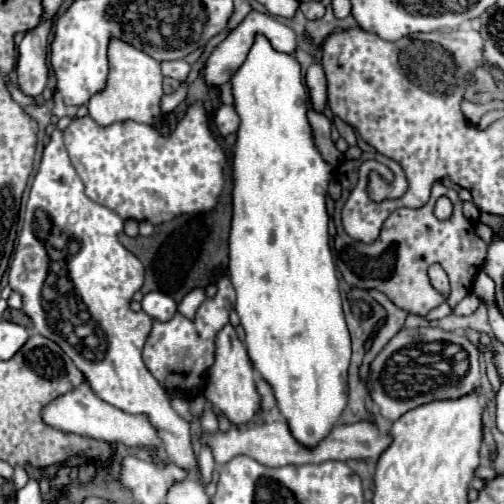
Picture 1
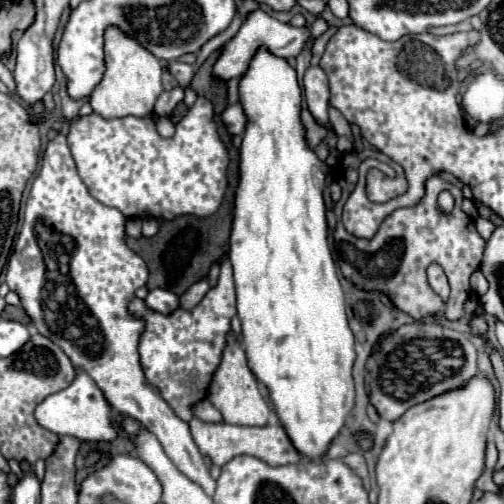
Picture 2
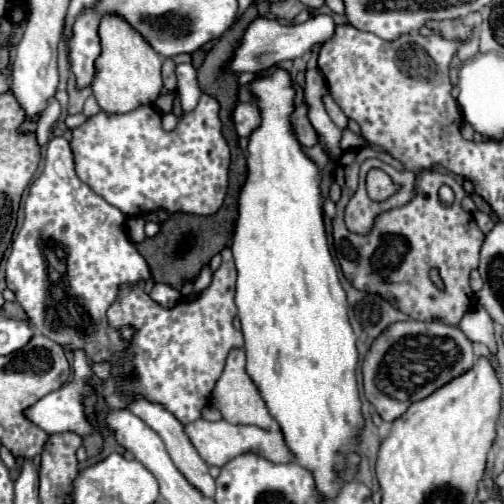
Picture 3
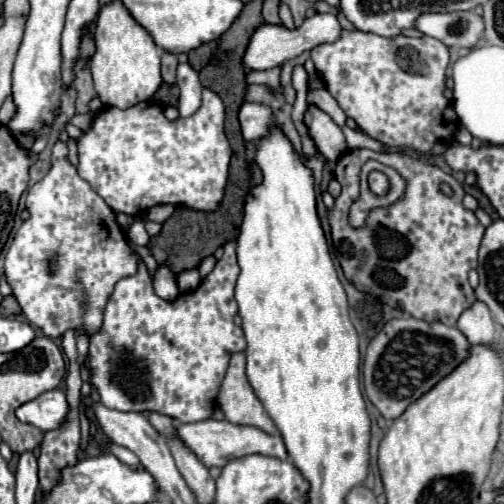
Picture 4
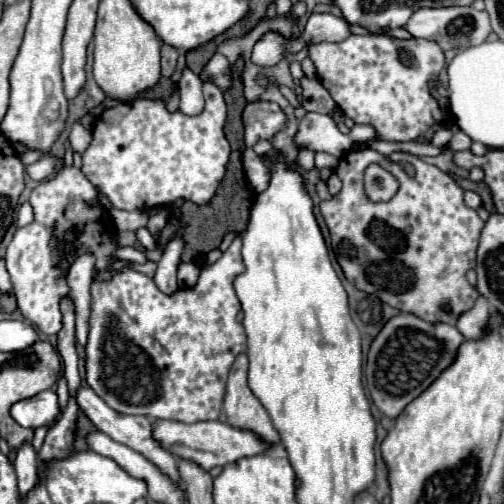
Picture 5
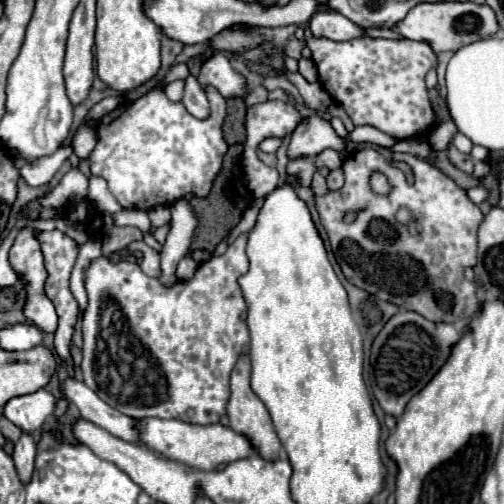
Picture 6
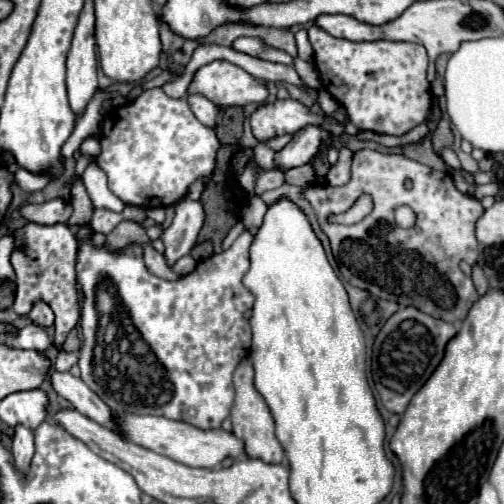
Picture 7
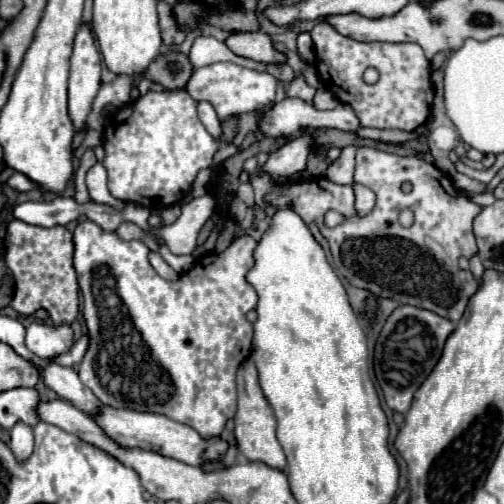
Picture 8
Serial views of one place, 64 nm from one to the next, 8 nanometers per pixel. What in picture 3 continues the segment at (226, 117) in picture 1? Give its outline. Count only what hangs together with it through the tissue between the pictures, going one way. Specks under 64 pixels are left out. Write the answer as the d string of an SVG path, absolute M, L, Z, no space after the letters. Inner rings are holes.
M238 104L232 118L238 134L248 138L260 126L260 108L256 104Z

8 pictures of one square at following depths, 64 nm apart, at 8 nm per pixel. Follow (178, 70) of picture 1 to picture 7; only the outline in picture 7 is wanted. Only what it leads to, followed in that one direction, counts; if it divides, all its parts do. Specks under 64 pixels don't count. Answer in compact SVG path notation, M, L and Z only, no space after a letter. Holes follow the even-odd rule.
M192 94L192 96L188 96L188 102L190 102L190 108L192 108L194 116L204 126L210 126L210 128L218 126L218 110L216 110L216 106L208 98L204 98L200 94Z

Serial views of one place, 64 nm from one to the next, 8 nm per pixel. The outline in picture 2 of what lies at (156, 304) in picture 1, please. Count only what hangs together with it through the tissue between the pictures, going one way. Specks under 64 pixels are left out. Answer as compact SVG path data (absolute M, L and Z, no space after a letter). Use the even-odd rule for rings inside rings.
M154 288L146 296L146 304L148 304L148 308L152 308L156 312L170 314L178 308L178 296L174 292L164 292L164 288Z

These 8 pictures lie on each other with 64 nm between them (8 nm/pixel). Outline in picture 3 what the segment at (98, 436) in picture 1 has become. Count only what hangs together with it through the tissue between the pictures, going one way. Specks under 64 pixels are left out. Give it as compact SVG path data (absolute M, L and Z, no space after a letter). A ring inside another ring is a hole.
M76 350L74 352L74 360L78 360L78 370L74 370L72 380L68 384L64 384L60 390L54 390L50 394L46 394L36 404L32 404L32 408L28 408L24 412L24 416L30 422L34 422L38 428L42 428L48 434L58 434L58 432L72 430L72 432L78 432L80 436L88 436L94 430L92 424L90 424L90 420L86 420L86 416L84 416L84 404L80 402L82 396L92 394L92 386L88 384L88 376L92 372L90 372L90 364L86 360L86 352L84 350Z

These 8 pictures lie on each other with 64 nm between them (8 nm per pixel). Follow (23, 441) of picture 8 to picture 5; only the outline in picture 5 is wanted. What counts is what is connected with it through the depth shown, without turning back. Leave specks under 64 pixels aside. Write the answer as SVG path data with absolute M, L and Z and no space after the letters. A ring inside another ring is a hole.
M24 442L18 450L16 450L16 460L14 460L14 468L16 468L16 476L18 476L18 488L20 494L30 492L36 482L38 482L38 454L34 452L30 442Z

